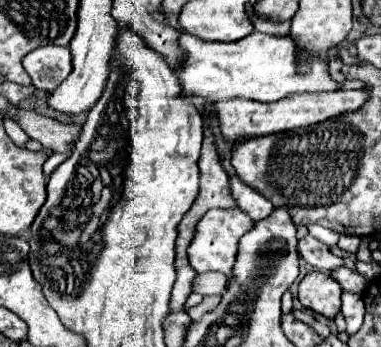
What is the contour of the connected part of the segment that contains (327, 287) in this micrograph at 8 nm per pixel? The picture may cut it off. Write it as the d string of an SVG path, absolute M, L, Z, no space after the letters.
M320 271L306 273L298 285L300 303L326 317L334 317L340 311L340 295L342 289L338 281Z

